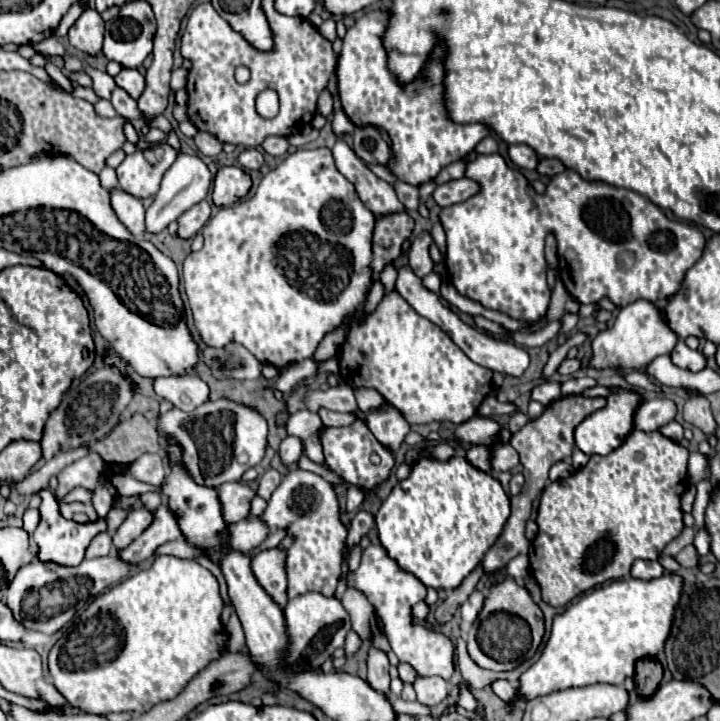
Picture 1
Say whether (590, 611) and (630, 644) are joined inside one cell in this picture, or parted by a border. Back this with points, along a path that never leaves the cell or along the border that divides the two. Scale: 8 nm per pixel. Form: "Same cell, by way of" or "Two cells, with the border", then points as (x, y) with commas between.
Same cell, by way of (603, 641)

